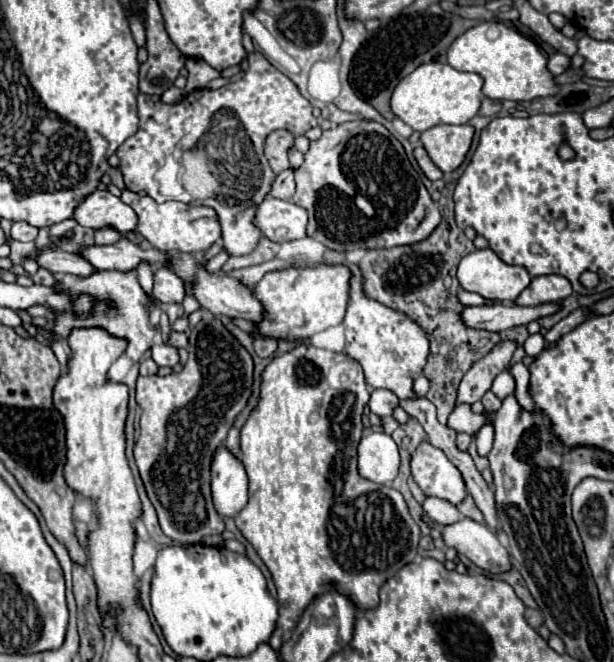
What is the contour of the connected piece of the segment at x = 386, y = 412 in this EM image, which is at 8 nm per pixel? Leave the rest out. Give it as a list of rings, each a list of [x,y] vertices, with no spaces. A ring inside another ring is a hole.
[[[374,390],[368,400],[368,408],[376,416],[390,416],[392,410],[398,406],[398,396],[390,390]]]

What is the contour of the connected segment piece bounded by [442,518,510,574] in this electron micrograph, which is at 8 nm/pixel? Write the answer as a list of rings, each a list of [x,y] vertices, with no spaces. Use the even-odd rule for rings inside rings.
[[[460,518],[454,524],[442,526],[442,540],[470,558],[478,568],[488,572],[504,572],[510,568],[510,554],[498,540],[496,532],[486,524],[470,518]]]

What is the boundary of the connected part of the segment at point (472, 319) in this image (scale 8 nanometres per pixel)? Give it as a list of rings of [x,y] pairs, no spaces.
[[[484,304],[484,306],[464,306],[462,322],[468,328],[482,328],[490,332],[500,332],[512,326],[530,324],[540,316],[548,316],[560,310],[558,304],[540,306],[518,306],[518,304]]]

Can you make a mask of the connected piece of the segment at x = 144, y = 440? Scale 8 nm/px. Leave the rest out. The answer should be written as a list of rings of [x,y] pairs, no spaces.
[[[200,322],[190,332],[188,362],[178,373],[167,376],[140,376],[136,384],[136,402],[142,408],[140,438],[134,446],[134,458],[144,480],[146,492],[158,512],[166,536],[182,546],[198,544],[208,534],[222,534],[224,520],[218,516],[210,496],[210,464],[216,448],[226,440],[236,416],[248,404],[254,382],[254,362],[246,348],[224,328],[222,322]]]

